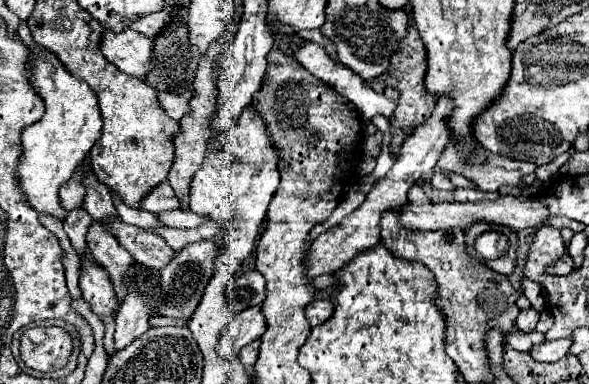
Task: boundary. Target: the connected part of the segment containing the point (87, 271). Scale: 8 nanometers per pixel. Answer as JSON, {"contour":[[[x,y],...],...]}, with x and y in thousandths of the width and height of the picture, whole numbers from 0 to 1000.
{"contour":[[[148,667],[138,672],[141,708],[134,724],[134,750],[141,760],[141,776],[154,792],[154,807],[175,833],[178,844],[178,911],[185,927],[195,927],[199,911],[192,906],[192,813],[199,807],[199,776],[192,760],[192,740],[178,703],[165,693],[165,682],[154,682]]]}

